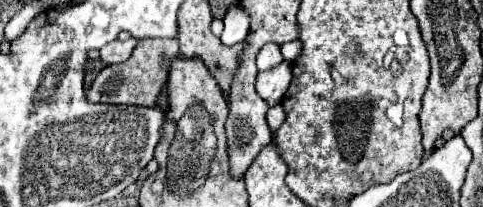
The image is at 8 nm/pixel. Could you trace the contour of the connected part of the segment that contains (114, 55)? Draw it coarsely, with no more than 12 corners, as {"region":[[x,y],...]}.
{"region":[[131,37],[101,47],[100,59],[107,65],[131,57],[139,41]]}

